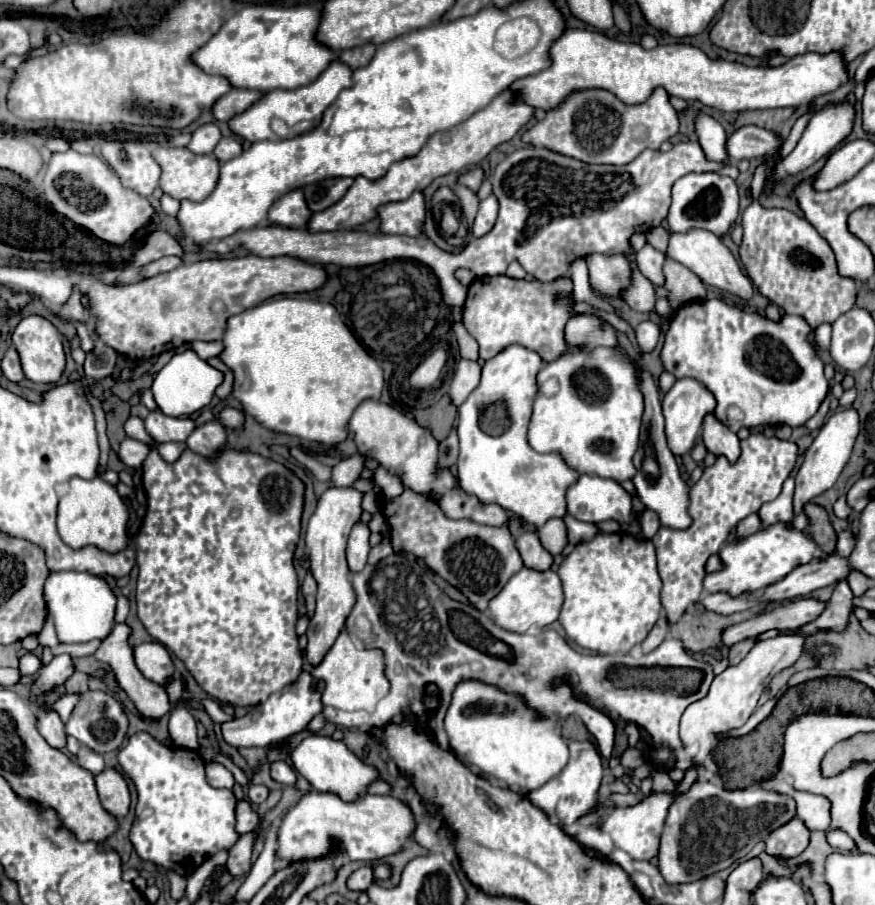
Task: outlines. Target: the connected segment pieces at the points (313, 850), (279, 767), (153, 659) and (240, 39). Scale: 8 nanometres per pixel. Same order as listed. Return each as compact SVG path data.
M309 791L307 795L301 797L301 801L287 811L287 815L281 821L281 835L277 839L277 855L287 861L297 861L297 859L317 859L327 855L333 845L339 845L349 859L353 861L377 861L385 859L393 853L403 851L405 843L413 837L415 831L415 815L409 809L407 803L401 799L395 799L393 795L361 795L357 801L347 803L339 795L333 793L321 793L321 791Z
M273 761L271 763L271 777L283 785L295 785L295 771L285 761Z
M157 641L135 645L133 655L135 655L137 669L149 681L155 681L155 683L163 685L165 679L175 673L175 665L173 665L173 659L171 659L169 651Z
M249 3L226 14L228 21L203 45L191 55L191 61L209 75L219 75L229 81L231 87L249 91L271 91L271 89L297 89L301 85L313 83L317 75L335 59L335 55L315 41L315 31L319 25L319 9L309 5L297 7L278 7L273 4Z

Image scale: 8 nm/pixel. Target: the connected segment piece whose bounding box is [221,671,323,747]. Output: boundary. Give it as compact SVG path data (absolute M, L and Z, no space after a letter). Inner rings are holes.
M303 671L297 681L287 685L283 691L273 693L265 703L251 709L247 715L221 723L221 735L233 747L267 747L275 741L293 737L295 733L303 731L315 715L323 711L319 697L319 691L313 689L313 677L307 671Z

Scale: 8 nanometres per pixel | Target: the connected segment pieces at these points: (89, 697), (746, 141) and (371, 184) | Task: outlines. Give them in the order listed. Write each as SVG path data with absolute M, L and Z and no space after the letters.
M103 691L81 693L81 699L79 699L77 707L73 709L69 723L65 725L69 735L77 737L79 743L87 745L89 749L93 749L97 753L107 753L107 751L119 749L127 737L127 727L129 727L129 719L123 711L123 705L113 695L103 693Z
M745 125L727 137L727 155L731 155L731 163L741 159L767 157L777 151L777 145L779 137L775 133L755 125Z
M511 91L495 97L483 111L477 111L467 121L459 123L457 127L431 135L431 139L427 139L427 143L421 147L419 155L411 155L407 159L401 159L399 163L393 163L389 167L387 175L383 175L383 179L371 181L371 179L355 177L355 183L349 187L349 191L345 193L345 197L341 201L337 201L333 207L329 207L321 213L311 215L307 229L309 231L349 231L353 227L365 225L367 221L377 217L377 209L381 205L391 203L391 201L409 199L409 195L413 191L425 189L439 175L447 175L451 171L461 171L469 165L473 165L473 167L479 165L491 153L491 149L509 141L533 117L533 111L535 109L529 105L513 103Z

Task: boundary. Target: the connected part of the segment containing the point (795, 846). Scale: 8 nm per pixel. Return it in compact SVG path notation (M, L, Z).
M791 819L791 823L785 823L767 837L765 851L773 857L791 859L797 857L807 845L809 845L809 829L805 827L803 821Z

